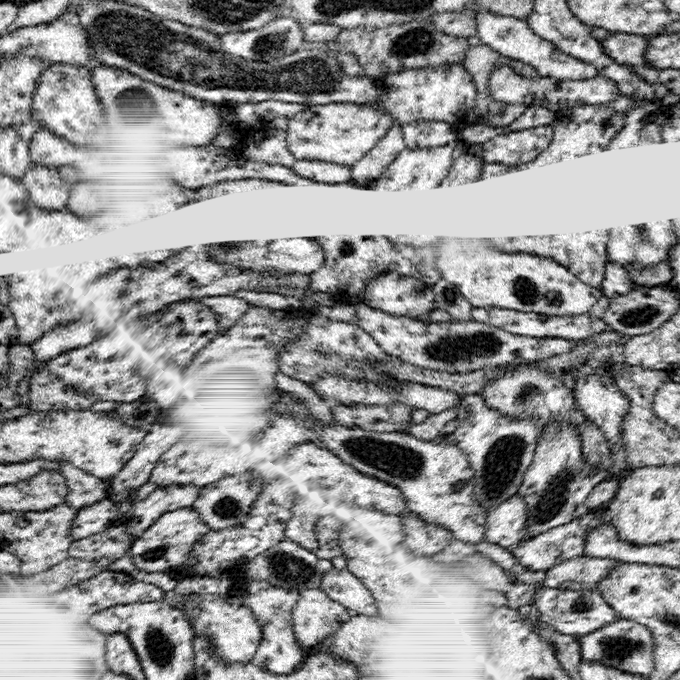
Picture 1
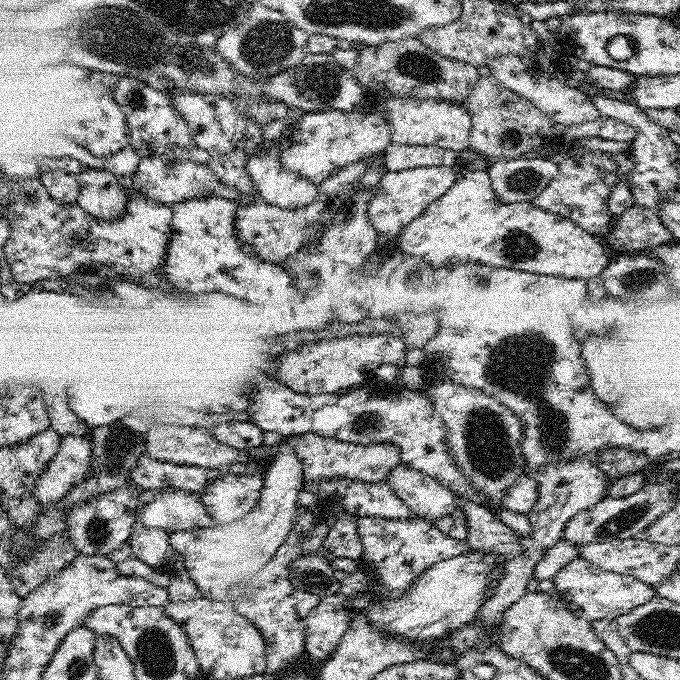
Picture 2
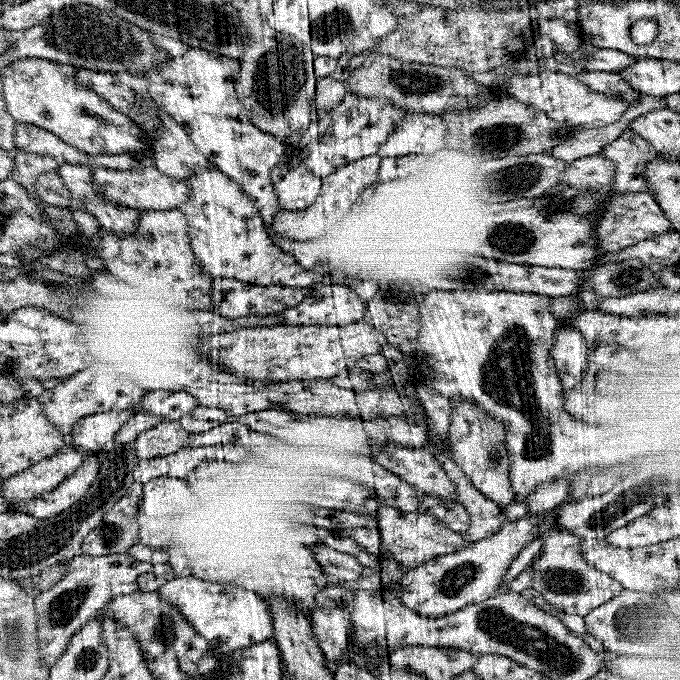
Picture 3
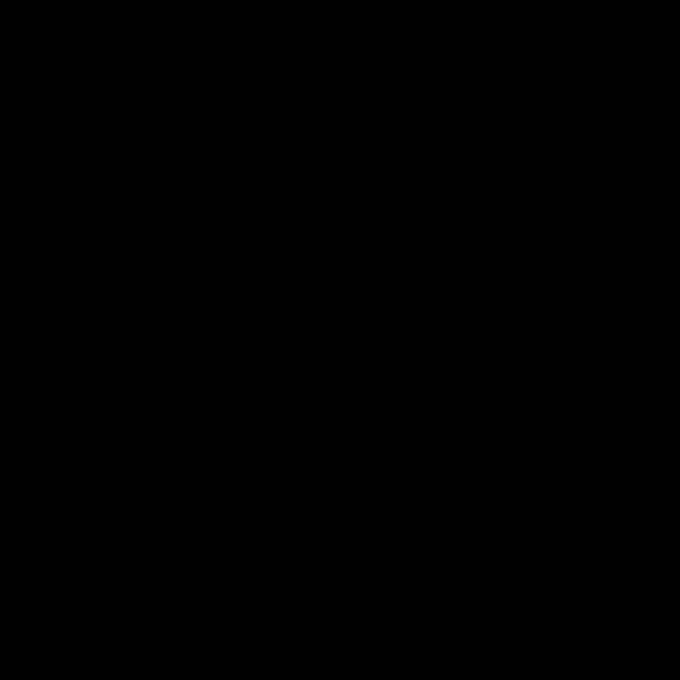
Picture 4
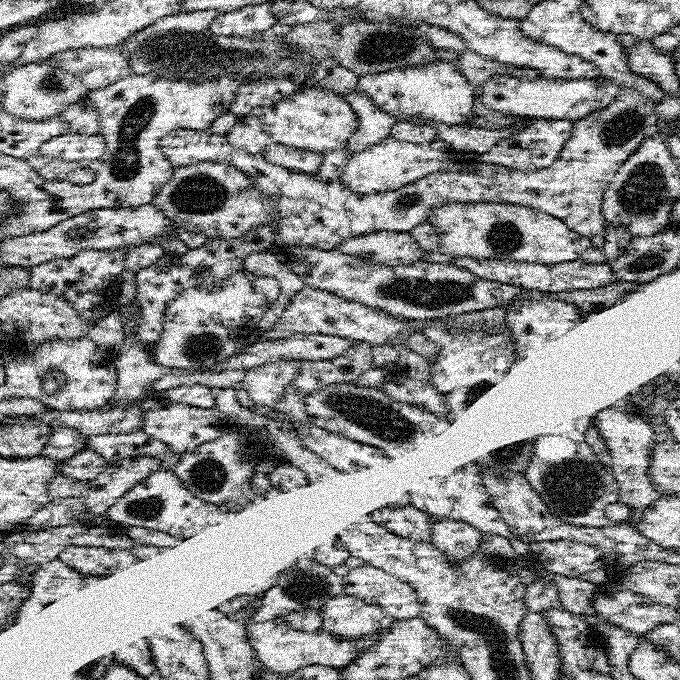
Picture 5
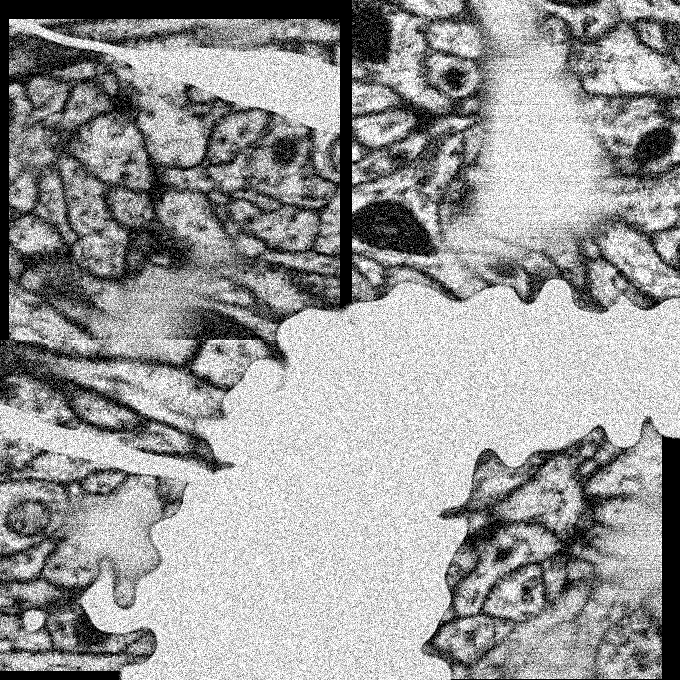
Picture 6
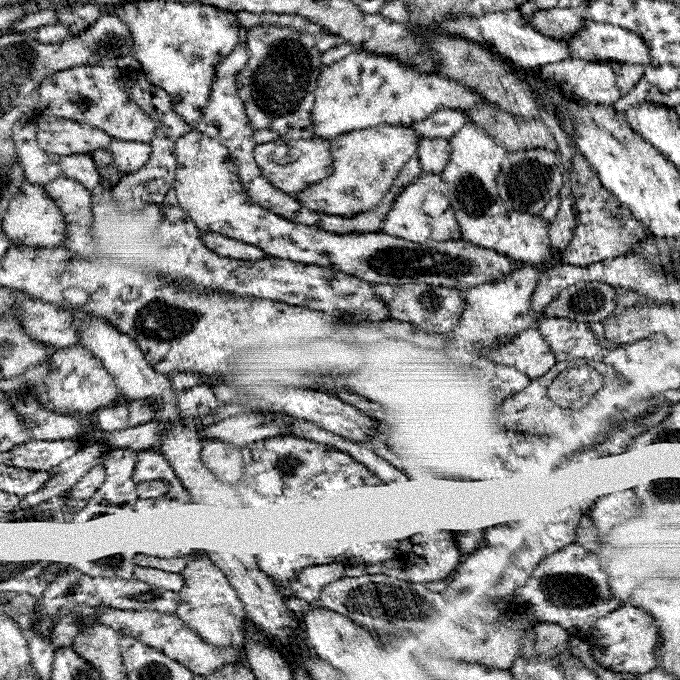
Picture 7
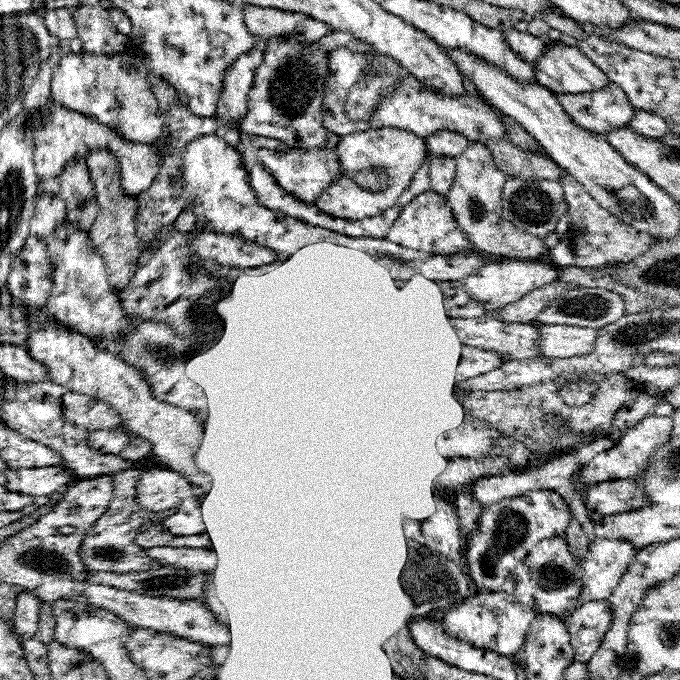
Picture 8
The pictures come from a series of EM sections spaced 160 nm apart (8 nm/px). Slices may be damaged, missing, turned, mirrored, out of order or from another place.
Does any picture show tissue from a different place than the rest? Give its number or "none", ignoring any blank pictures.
none

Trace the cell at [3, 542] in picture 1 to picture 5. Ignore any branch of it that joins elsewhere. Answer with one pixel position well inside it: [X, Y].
[17, 486]

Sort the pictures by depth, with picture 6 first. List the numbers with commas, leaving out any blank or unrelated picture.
6, 8, 7, 3, 2, 1, 5

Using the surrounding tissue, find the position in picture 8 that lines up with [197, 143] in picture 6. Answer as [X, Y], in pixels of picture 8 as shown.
[206, 87]

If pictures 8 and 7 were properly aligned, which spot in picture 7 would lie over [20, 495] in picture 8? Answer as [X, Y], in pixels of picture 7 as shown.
[27, 471]

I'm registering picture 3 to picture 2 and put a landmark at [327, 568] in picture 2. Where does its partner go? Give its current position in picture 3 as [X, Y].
[332, 546]

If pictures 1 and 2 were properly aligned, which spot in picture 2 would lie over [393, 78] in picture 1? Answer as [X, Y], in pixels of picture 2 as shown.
[388, 97]

